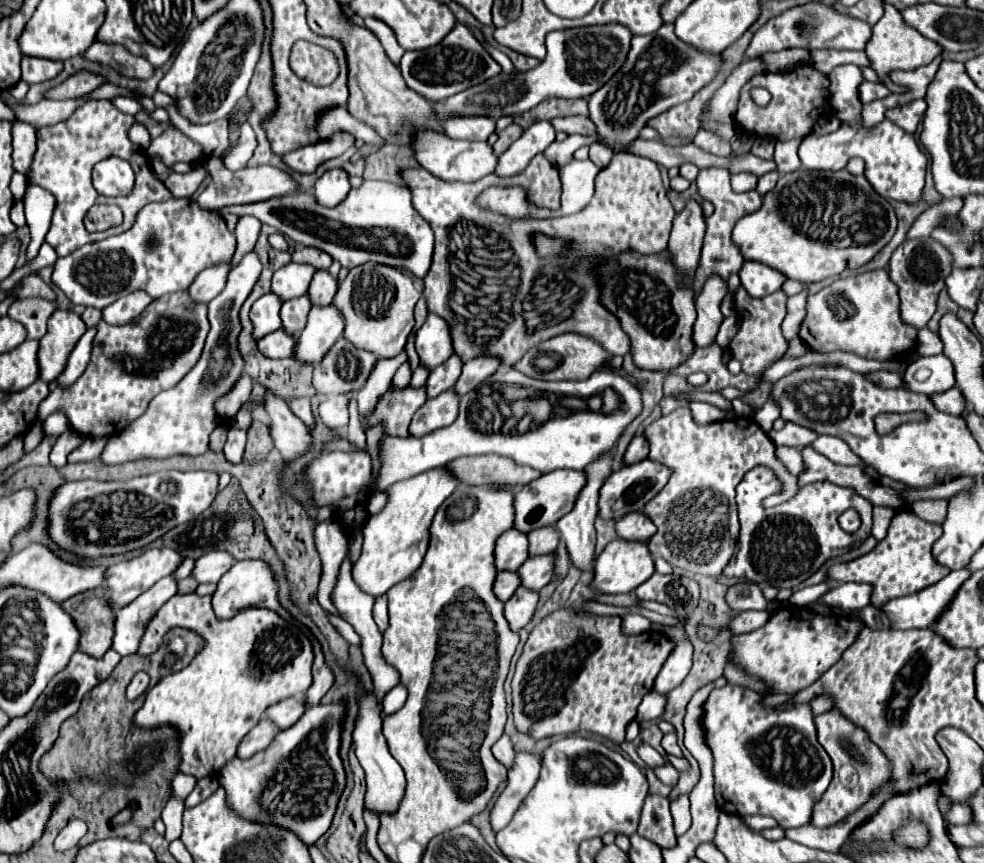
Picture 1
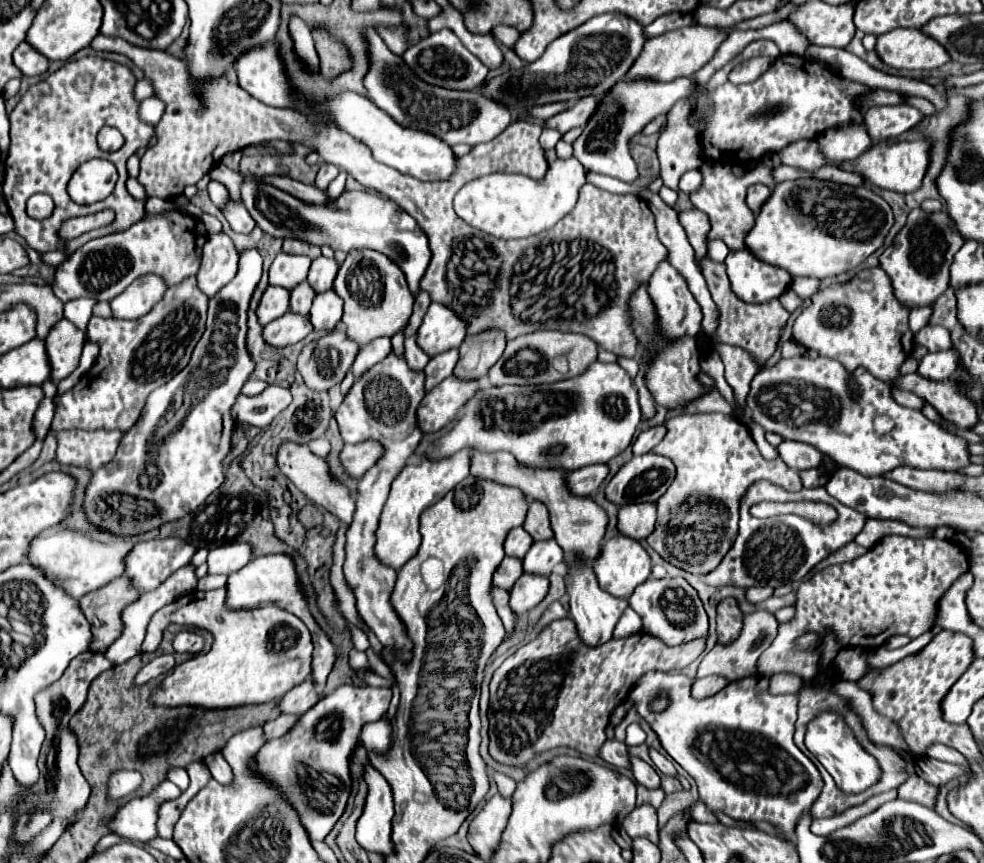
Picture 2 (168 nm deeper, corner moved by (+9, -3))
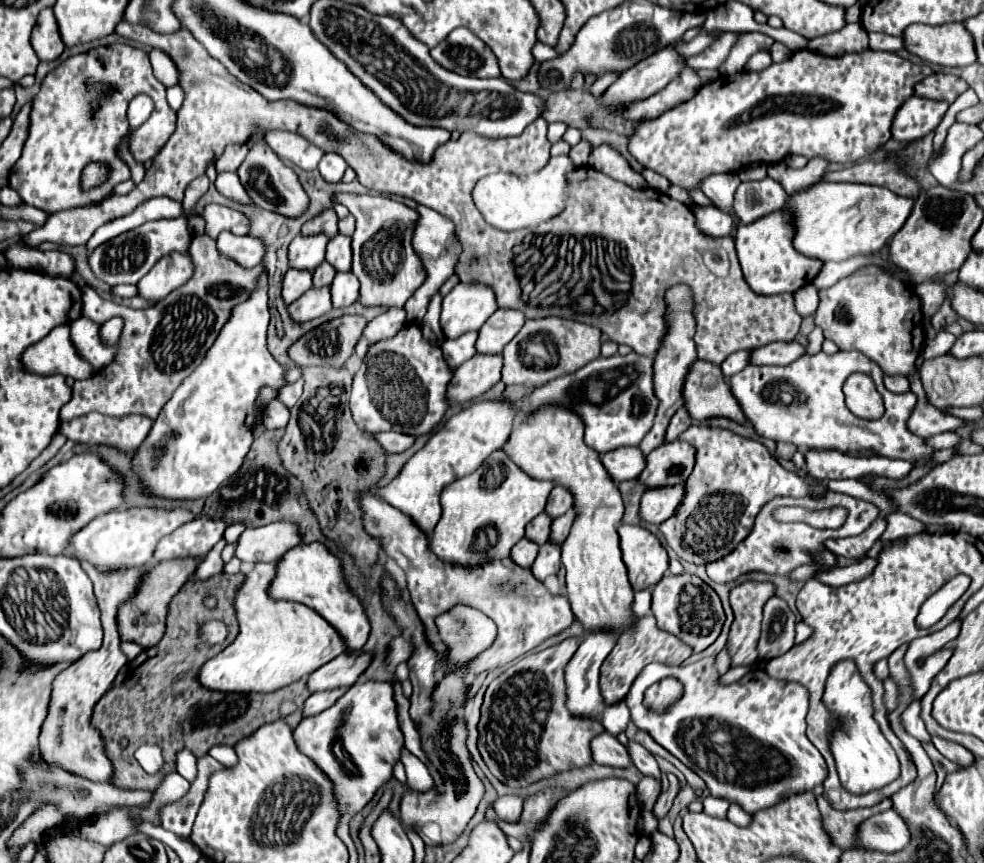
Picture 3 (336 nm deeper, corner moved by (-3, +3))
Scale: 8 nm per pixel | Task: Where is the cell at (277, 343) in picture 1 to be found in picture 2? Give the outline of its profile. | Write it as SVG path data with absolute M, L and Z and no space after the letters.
M288 311L264 327L264 337L266 337L266 343L274 347L286 347L302 341L312 329L314 327L308 315L298 315Z

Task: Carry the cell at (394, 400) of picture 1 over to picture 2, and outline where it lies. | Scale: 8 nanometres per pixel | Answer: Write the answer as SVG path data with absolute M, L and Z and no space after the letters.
M392 351L388 357L372 365L368 371L362 373L362 377L354 381L350 391L344 395L344 401L336 409L336 421L344 443L354 445L366 439L376 439L386 447L382 461L378 461L372 469L368 469L358 485L358 509L354 513L352 525L346 531L344 577L356 597L356 607L364 623L376 633L378 641L384 647L394 647L394 657L404 665L410 663L412 659L414 643L410 641L402 619L398 617L398 613L390 603L390 595L392 595L398 571L380 563L378 557L374 557L374 543L376 543L378 517L386 503L390 483L402 471L402 467L406 465L406 459L412 455L412 451L422 439L422 431L416 419L416 409L424 399L424 395L426 395L424 371L412 371L406 359Z

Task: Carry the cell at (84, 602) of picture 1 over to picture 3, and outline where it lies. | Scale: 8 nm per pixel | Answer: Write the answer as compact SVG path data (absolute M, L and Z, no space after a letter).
M174 559L174 561L162 561L152 565L144 575L142 581L138 583L136 595L122 603L118 611L118 633L122 641L134 641L142 645L144 649L156 645L162 635L164 635L164 623L166 623L166 613L168 613L168 603L170 599L180 591L180 587L190 579L190 575L196 569L194 559Z

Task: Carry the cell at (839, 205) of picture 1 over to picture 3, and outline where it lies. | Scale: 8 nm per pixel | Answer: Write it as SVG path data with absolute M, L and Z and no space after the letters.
M828 183L816 185L790 195L786 211L792 215L794 249L806 257L826 261L846 261L856 255L872 255L900 231L912 211L912 199L900 197L884 187Z

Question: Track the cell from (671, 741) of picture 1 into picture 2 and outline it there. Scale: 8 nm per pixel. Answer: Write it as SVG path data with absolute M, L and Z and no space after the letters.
M650 749L650 757L652 757L654 767L656 767L658 773L668 775L668 777L676 777L676 769L674 769L674 765L672 765L672 761L668 757L664 757L662 753L658 753L654 749Z

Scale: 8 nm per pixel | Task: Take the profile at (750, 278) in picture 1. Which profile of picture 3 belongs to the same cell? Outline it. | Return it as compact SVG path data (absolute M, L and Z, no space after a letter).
M786 209L774 211L750 225L740 225L734 239L736 251L740 259L740 267L744 273L746 283L752 287L754 293L760 295L778 295L778 293L794 293L796 289L808 285L818 275L822 261L810 259L794 251L792 237L794 229L790 227L790 215Z

